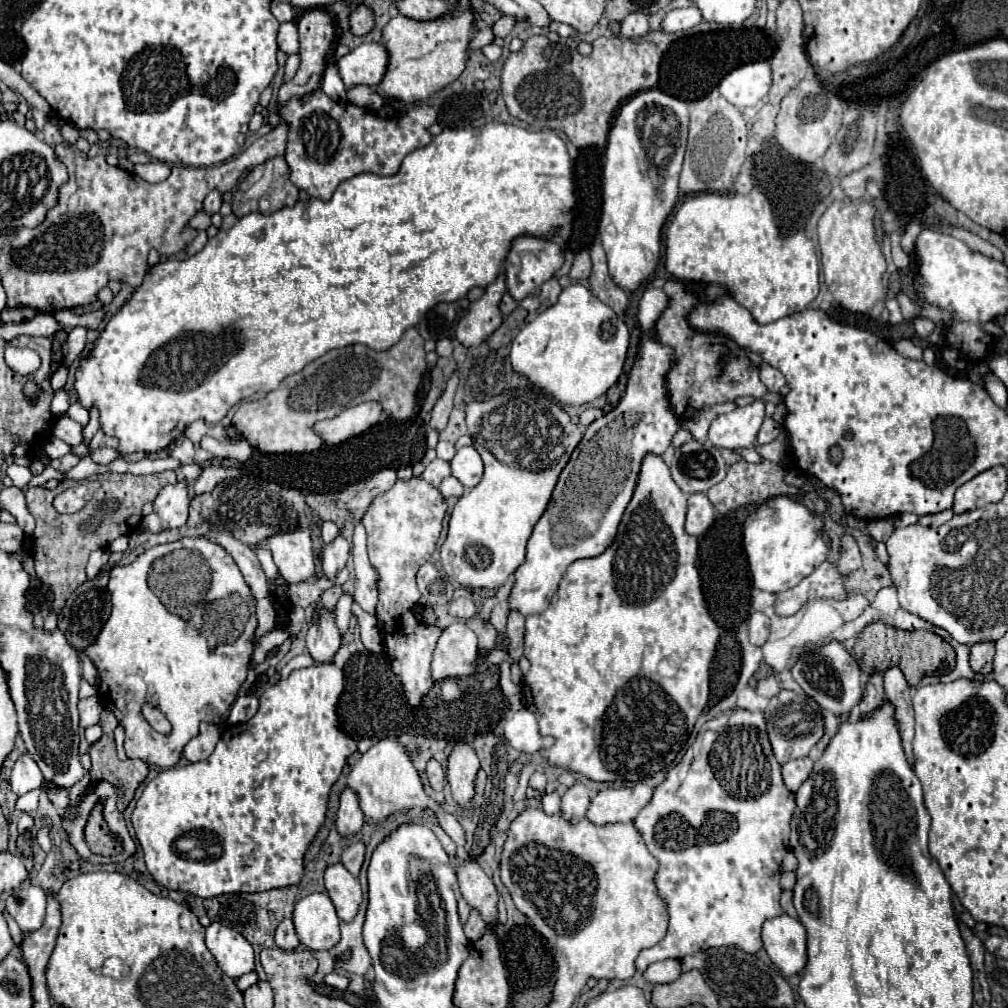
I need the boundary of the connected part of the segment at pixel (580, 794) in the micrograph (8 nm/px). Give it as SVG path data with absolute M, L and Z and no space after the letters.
M581 782L571 786L561 798L561 814L571 824L577 824L579 820L585 818L587 806L589 806L589 790Z

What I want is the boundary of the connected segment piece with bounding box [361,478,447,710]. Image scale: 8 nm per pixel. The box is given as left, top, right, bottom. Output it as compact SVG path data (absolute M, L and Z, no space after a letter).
M423 478L397 480L391 490L381 498L375 498L363 516L367 530L369 560L379 570L379 604L377 618L383 628L385 648L391 658L391 670L403 684L407 704L417 710L421 708L423 696L431 690L431 656L441 630L427 626L417 618L417 602L421 598L415 574L431 558L435 542L441 534L443 516L447 512L447 502L435 486L429 486Z

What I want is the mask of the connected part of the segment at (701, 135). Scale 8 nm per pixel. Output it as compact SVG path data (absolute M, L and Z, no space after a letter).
M711 90L705 98L691 102L691 124L689 124L689 144L685 152L683 172L679 178L679 188L683 194L691 192L729 192L735 184L735 178L745 162L747 152L747 122L745 118L731 106L723 96L717 94L719 90Z

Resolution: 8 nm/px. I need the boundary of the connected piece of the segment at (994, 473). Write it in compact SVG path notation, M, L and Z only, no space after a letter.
M993 466L957 488L953 512L965 514L965 512L977 510L985 504L999 502L1003 498L1005 490L1007 490L1007 468Z

